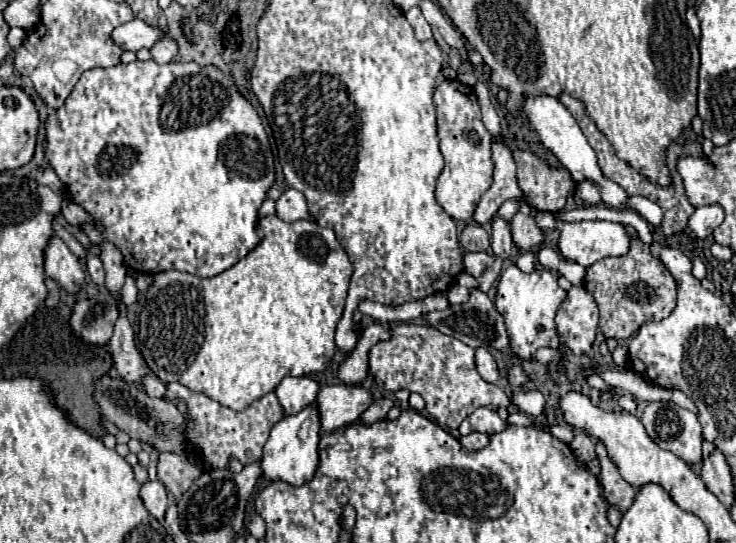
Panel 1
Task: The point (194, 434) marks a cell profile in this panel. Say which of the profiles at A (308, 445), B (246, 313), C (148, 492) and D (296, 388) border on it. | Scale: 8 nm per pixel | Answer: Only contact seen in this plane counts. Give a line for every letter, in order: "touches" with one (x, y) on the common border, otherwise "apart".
A: touches (268, 437)
B: touches (216, 400)
C: apart
D: touches (279, 403)

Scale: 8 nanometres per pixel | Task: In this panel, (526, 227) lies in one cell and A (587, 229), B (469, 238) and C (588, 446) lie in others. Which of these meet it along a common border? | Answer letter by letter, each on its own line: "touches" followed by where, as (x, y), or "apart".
A: touches (537, 225)
B: apart
C: apart

